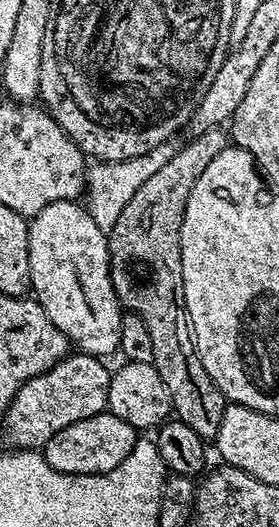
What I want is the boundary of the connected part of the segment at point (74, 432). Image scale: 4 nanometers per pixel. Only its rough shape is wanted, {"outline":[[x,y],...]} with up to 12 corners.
{"outline":[[110,413],[86,416],[42,447],[67,474],[118,468],[138,432]]}

